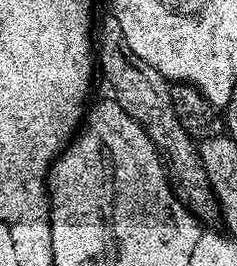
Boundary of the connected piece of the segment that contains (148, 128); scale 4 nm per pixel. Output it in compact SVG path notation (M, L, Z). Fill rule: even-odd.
M108 16L101 22L99 19L94 50L98 55L99 73L100 70L104 73L104 78L112 89L111 97L122 108L122 112L126 112L126 116L134 119L142 128L142 132L150 136L169 179L174 183L176 197L180 199L180 203L201 224L217 221L220 218L220 206L206 176L197 143L186 132L186 128L182 128L178 112L174 112L174 100L170 100L173 83L164 78L162 72L158 72L158 68L146 64L146 60L141 60L130 49L130 44L126 44L126 36L122 36L122 28L115 16Z

